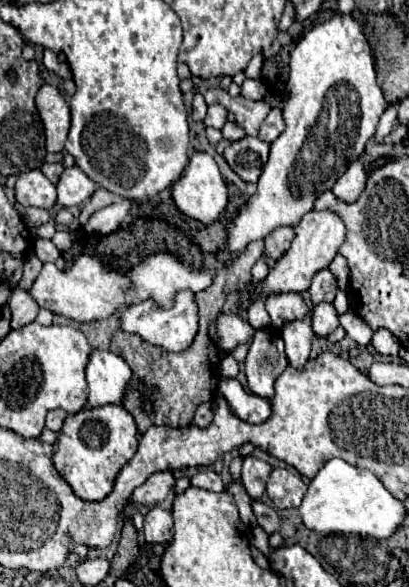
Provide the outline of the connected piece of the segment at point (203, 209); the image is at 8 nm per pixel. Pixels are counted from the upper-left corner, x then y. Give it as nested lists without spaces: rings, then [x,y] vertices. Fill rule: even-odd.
[[[193,151],[183,175],[179,177],[179,181],[173,183],[173,201],[179,211],[201,221],[203,225],[209,225],[211,221],[219,219],[219,213],[227,205],[227,185],[223,181],[223,175],[219,173],[215,159],[209,153]]]

